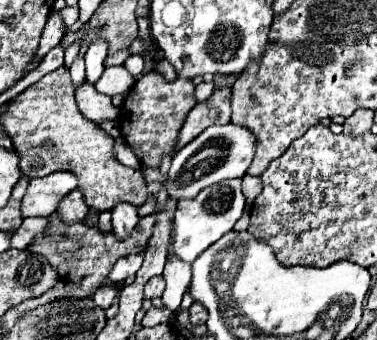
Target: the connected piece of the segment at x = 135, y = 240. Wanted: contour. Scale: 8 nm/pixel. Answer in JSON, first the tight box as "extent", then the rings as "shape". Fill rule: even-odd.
{"extent":[26,211,154,297],"shape":[[[54,211],[52,215],[48,215],[48,233],[44,233],[44,237],[36,237],[36,241],[32,241],[32,247],[28,247],[26,251],[46,257],[62,281],[78,285],[82,291],[86,291],[92,297],[120,257],[138,253],[148,243],[152,235],[152,225],[154,225],[154,215],[142,217],[136,229],[126,239],[118,239],[112,231],[102,233],[98,225],[90,227],[84,221],[66,223],[60,219],[58,211]]]}

